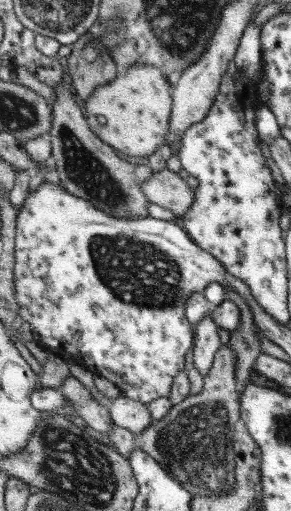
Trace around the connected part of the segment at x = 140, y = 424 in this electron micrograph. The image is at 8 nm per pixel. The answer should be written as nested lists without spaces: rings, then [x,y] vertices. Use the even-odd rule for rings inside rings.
[[[120,395],[110,405],[109,410],[112,420],[134,434],[142,434],[155,422],[151,415],[149,404],[140,400]]]

